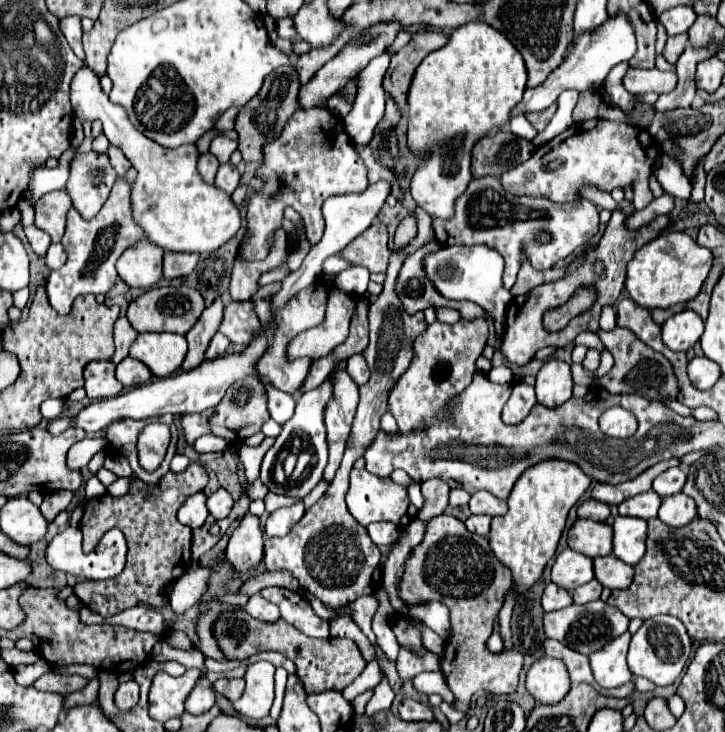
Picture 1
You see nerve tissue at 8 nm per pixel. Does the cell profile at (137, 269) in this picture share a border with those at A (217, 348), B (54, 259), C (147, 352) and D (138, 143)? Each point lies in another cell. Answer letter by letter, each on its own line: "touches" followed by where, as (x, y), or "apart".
A: apart
B: apart
C: apart
D: touches (154, 243)

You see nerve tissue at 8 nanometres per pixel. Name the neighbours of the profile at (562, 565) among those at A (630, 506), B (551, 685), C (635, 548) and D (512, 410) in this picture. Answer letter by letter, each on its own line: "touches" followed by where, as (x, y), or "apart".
A: apart
B: apart
C: apart
D: apart

